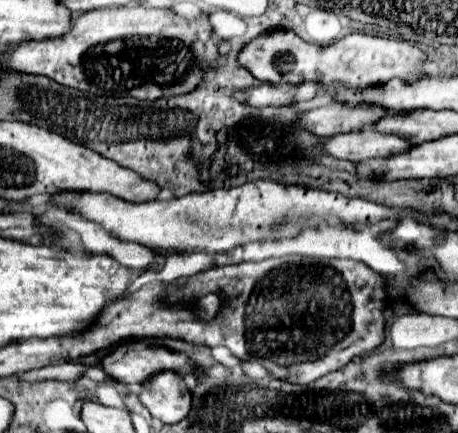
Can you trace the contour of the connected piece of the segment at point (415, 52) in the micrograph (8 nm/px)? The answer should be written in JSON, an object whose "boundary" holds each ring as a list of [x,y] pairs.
{"boundary":[[[274,30],[258,36],[246,44],[238,56],[240,64],[248,68],[258,80],[270,84],[300,84],[300,82],[344,82],[348,88],[372,88],[392,78],[412,82],[428,76],[428,58],[418,46],[410,46],[406,40],[394,40],[386,36],[370,36],[364,32],[352,32],[336,44],[316,46],[300,40],[294,32]]]}

